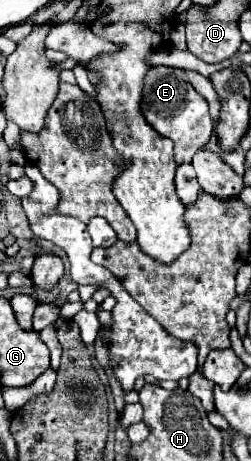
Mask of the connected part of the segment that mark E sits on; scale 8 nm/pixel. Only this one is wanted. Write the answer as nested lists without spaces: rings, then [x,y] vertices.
[[[152,67],[144,81],[142,95],[142,111],[146,121],[164,137],[174,141],[174,159],[176,163],[190,163],[194,153],[202,149],[214,131],[214,121],[208,113],[208,101],[194,91],[194,87],[186,81],[184,69],[174,67]]]

